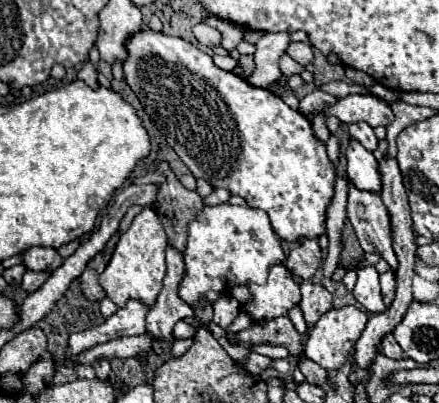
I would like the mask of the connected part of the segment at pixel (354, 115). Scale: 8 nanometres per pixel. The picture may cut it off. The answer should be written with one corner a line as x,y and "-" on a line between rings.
347,95
337,99
337,103
325,113
335,115
343,123
365,121
371,127
387,127
393,121
391,107
373,95

